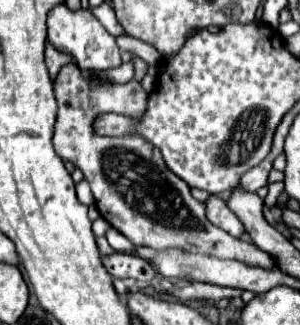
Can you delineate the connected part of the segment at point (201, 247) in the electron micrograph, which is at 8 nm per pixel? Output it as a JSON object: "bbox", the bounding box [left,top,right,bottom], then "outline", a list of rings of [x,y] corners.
{"bbox":[54,64,278,270],"outline":[[[66,64],[54,80],[54,94],[60,108],[54,132],[56,154],[82,170],[102,218],[106,218],[106,222],[122,232],[132,244],[154,250],[176,248],[204,256],[216,254],[212,258],[238,260],[264,270],[278,268],[276,258],[254,246],[254,242],[234,238],[210,224],[204,214],[204,204],[192,198],[186,182],[172,174],[164,164],[160,150],[150,142],[138,136],[102,138],[92,132],[92,122],[102,112],[124,112],[128,116],[142,114],[148,94],[142,90],[140,82],[130,80],[118,86],[90,84],[76,64]]]}

